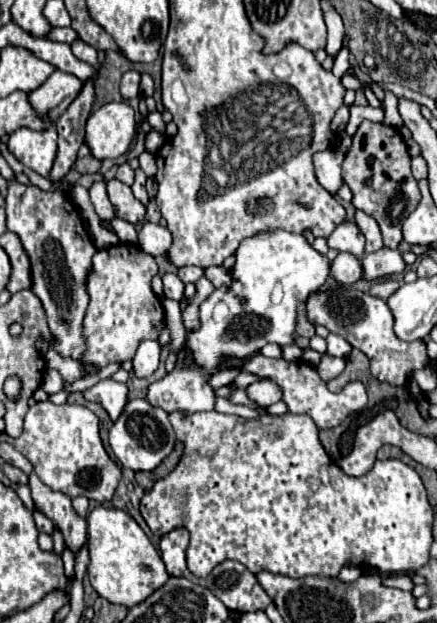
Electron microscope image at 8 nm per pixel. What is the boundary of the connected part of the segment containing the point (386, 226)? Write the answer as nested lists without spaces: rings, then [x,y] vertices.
[[[363,120],[353,134],[353,146],[343,160],[343,182],[353,194],[351,204],[377,220],[383,232],[383,244],[387,248],[397,248],[403,238],[403,220],[417,208],[421,200],[417,180],[411,174],[411,156],[399,130],[371,120]]]

